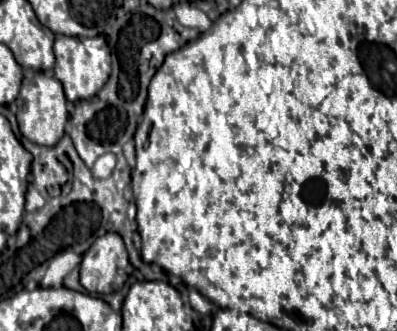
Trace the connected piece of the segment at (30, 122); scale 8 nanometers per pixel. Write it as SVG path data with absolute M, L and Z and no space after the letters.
M34 74L32 78L24 78L16 118L18 118L20 132L28 140L44 146L54 146L64 136L64 124L68 120L66 96L64 96L62 84L56 78L46 74Z

